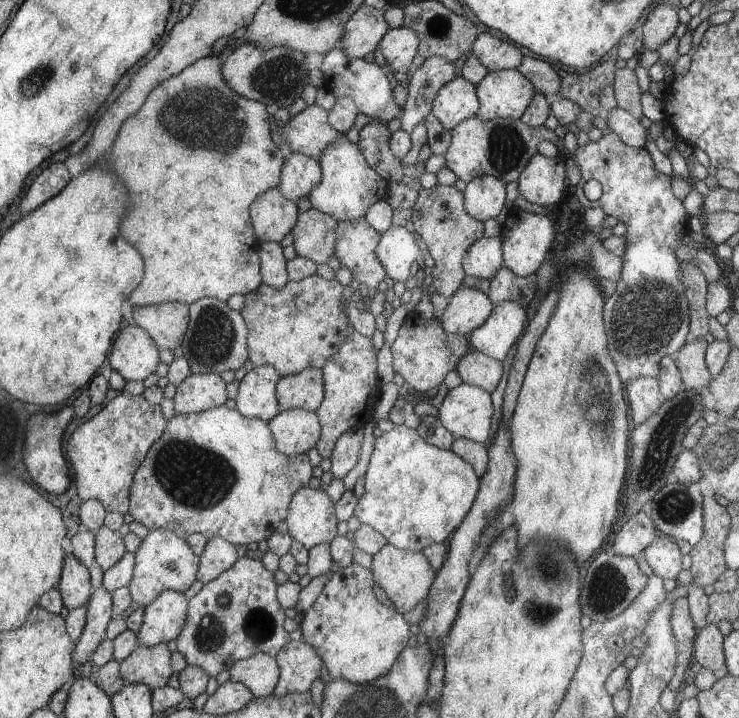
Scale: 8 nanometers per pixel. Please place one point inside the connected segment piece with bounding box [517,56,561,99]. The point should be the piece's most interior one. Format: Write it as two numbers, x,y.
542,76

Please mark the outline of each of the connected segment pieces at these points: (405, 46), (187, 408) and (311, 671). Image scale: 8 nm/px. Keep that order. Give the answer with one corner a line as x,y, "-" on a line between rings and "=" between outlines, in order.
407,27
389,28
378,44
377,55
390,72
407,74
418,50
418,34
=
191,373
175,388
176,413
200,413
226,403
226,384
218,373
=
302,640
290,642
275,657
282,669
274,697
283,698
293,693
308,693
311,685
321,678
322,660
314,648

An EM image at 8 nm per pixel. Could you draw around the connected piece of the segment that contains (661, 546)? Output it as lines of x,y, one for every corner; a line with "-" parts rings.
658,534
643,554
653,574
659,578
676,580
683,570
681,549
667,535

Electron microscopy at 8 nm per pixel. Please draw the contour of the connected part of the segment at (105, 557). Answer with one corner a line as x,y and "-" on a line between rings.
103,525
95,533
95,562
103,571
109,570
124,556
124,542
122,534
112,531

